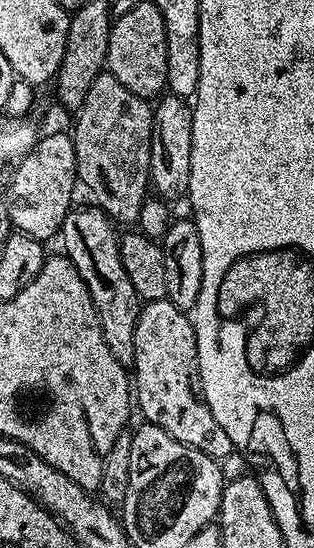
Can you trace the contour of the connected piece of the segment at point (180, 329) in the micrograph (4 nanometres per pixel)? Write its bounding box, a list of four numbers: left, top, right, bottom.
[131,299,235,461]

